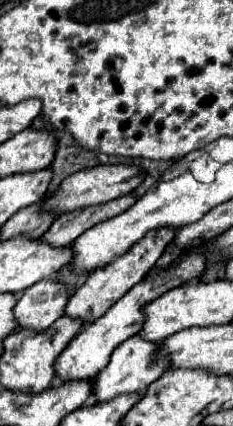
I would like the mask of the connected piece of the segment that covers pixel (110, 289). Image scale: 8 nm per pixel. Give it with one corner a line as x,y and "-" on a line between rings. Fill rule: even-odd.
161,228
161,230
153,230
149,232
143,240
137,242
137,246
131,248
131,252
119,256
117,260
113,260
107,268
95,270
93,276
87,278
87,282
75,290
75,294
69,298
63,316
81,320
83,326
93,324
95,320
99,320
121,296
125,296
137,282
141,282
145,278
145,274
149,272
149,268
155,264
155,260
163,254
163,250
171,244
173,240
173,228

